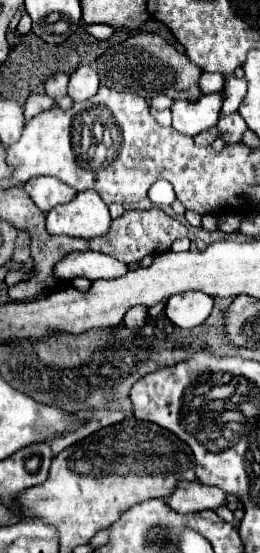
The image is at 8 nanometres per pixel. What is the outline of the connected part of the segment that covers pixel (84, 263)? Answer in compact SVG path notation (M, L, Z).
M68 253L60 265L56 265L56 279L70 283L76 277L94 279L114 279L126 273L126 267L104 253Z

